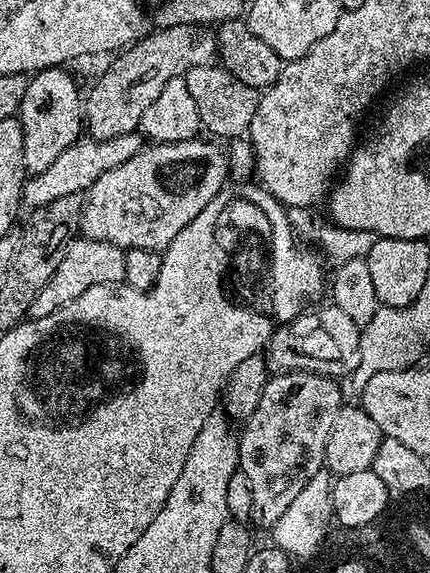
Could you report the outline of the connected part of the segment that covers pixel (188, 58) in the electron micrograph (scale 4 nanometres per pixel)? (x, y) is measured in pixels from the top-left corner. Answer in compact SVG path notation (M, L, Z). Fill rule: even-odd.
M193 22L164 25L159 29L163 30L152 29L138 42L116 53L95 87L88 94L86 91L85 130L90 137L109 140L113 136L136 133L145 108L153 104L169 80L183 77L191 66L210 66L216 61L214 29Z

